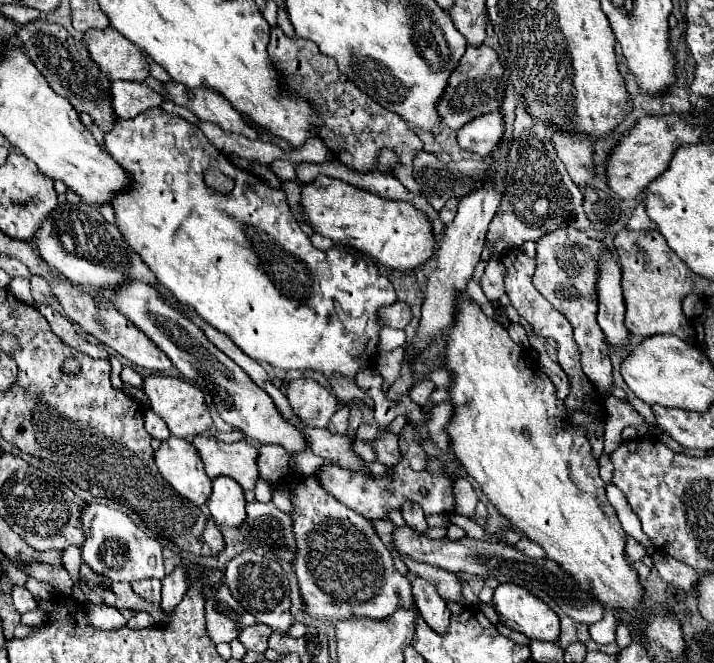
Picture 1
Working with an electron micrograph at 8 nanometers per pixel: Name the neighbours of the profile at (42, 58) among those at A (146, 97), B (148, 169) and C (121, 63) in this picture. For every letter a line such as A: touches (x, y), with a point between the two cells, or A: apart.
A: touches (110, 101)
B: touches (111, 127)
C: touches (94, 62)

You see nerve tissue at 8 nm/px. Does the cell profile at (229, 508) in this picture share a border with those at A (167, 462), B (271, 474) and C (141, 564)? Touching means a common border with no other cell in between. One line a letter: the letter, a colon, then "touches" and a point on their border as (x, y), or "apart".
A: touches (210, 492)
B: apart
C: apart

